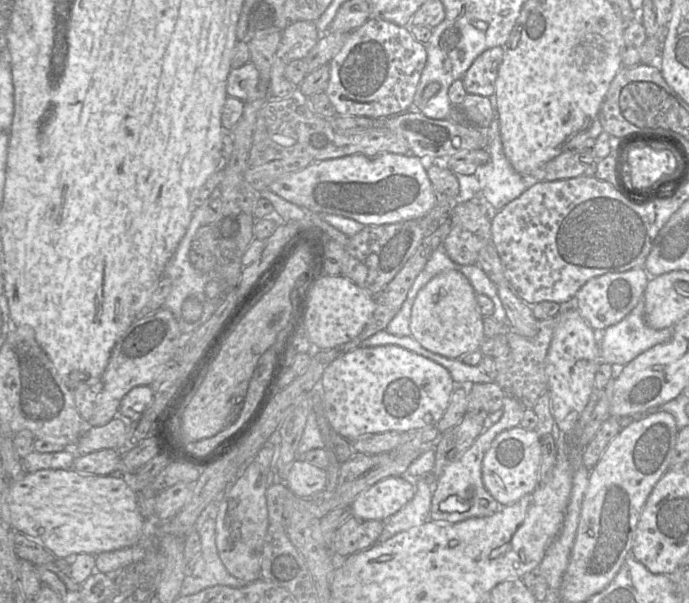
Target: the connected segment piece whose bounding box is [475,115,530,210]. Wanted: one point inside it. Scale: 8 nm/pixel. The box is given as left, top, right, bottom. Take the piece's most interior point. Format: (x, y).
(500, 184)

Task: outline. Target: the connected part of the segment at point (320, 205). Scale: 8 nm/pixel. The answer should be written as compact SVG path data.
M387 152L374 155L353 154L319 161L275 180L269 185L268 190L311 212L334 214L353 219L365 227L418 219L436 205L436 198L427 171L420 158L411 154L401 155Z

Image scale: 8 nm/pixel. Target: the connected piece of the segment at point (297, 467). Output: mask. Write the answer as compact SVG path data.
M295 459L291 464L284 483L297 497L307 499L316 492L325 489L326 471L301 459Z

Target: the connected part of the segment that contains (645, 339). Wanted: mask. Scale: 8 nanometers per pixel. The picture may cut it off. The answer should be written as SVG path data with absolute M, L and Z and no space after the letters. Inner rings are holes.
M641 300L622 321L599 335L602 362L624 367L643 352L669 341L672 336L673 328L655 330L646 324Z

